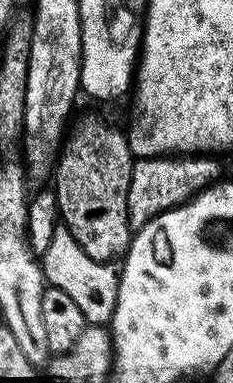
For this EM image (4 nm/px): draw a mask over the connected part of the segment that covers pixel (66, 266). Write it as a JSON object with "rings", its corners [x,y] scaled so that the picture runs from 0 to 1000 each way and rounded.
{"rings":[[[240,590],[227,621],[202,650],[176,661],[185,692],[185,728],[215,749],[296,768],[348,820],[365,820],[378,846],[472,849],[485,809],[502,799],[502,757],[511,755],[515,702],[489,687],[455,679],[403,679],[330,642],[330,621],[296,611],[296,601]]]}

